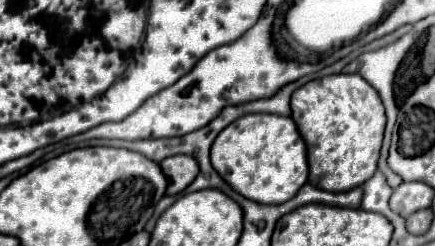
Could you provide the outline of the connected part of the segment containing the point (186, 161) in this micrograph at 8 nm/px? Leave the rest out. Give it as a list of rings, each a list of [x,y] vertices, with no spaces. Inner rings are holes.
[[[183,154],[169,156],[159,166],[169,182],[167,192],[165,192],[167,196],[173,196],[173,194],[179,194],[181,190],[185,190],[195,180],[195,176],[199,172],[197,162],[191,156],[183,156]]]

